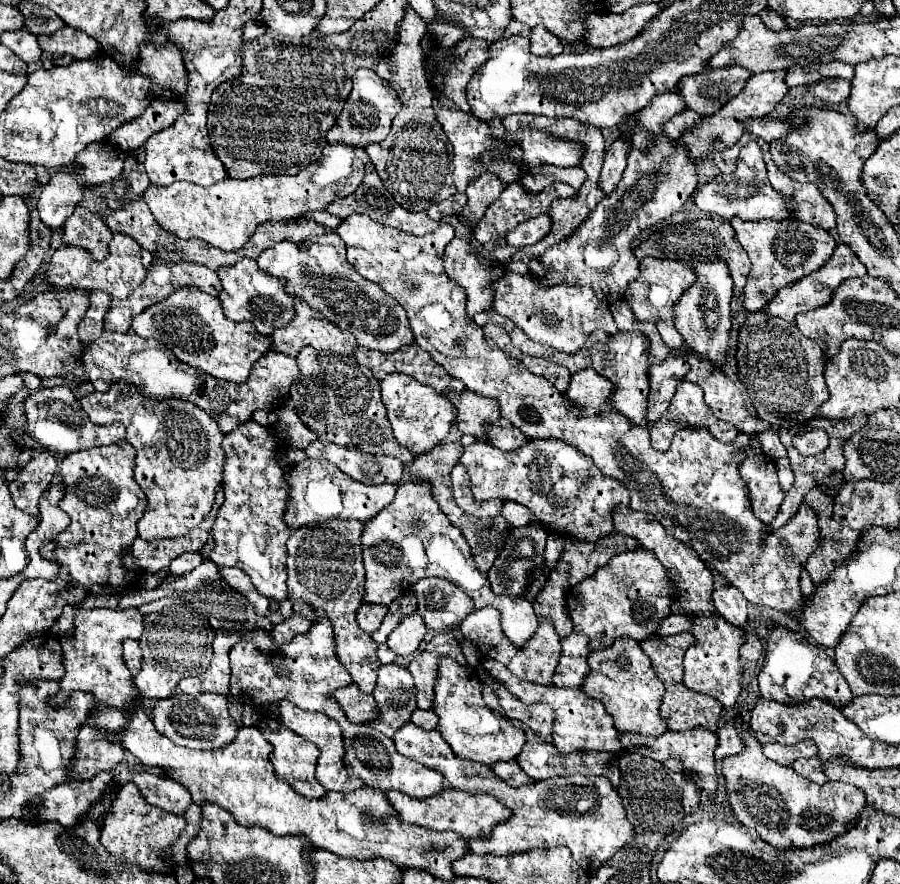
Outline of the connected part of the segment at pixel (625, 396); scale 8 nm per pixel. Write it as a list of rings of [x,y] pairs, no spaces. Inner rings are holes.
[[[618,332],[612,344],[598,344],[592,348],[592,368],[614,384],[608,404],[626,416],[632,426],[648,428],[648,340],[642,332]]]

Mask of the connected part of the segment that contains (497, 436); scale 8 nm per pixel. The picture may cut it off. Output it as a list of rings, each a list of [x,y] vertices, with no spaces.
[[[500,418],[498,426],[494,426],[494,442],[490,442],[490,444],[502,452],[512,452],[516,448],[522,448],[526,442],[528,442],[528,438],[516,426],[512,426],[504,418]]]

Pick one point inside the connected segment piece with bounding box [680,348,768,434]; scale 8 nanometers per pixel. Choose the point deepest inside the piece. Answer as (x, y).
(723, 399)

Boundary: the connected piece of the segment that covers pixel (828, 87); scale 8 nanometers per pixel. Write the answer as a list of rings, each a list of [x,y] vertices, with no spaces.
[[[824,78],[808,84],[808,90],[826,104],[840,104],[850,96],[850,82],[842,78]]]

